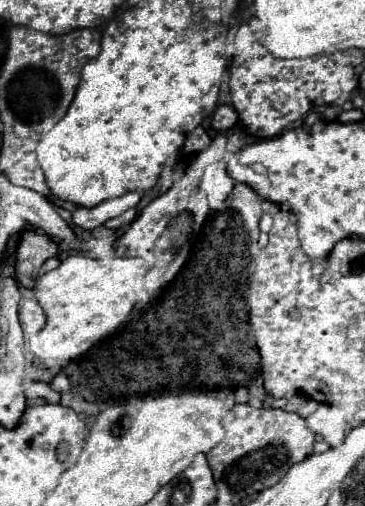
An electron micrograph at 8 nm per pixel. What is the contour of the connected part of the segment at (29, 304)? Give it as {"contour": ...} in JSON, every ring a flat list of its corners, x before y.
{"contour":[[23,291,23,299,19,303,19,319,25,333,37,333,41,327,45,327,45,311,41,311,33,291]]}

